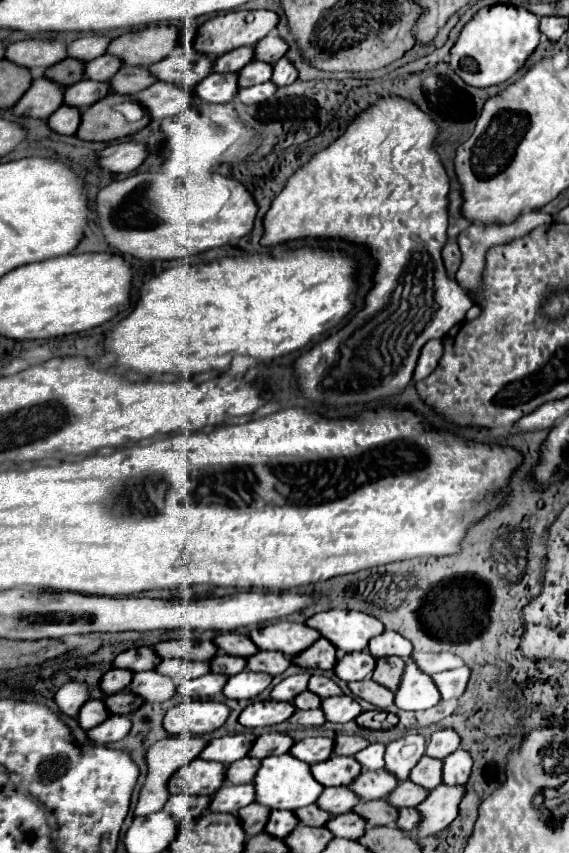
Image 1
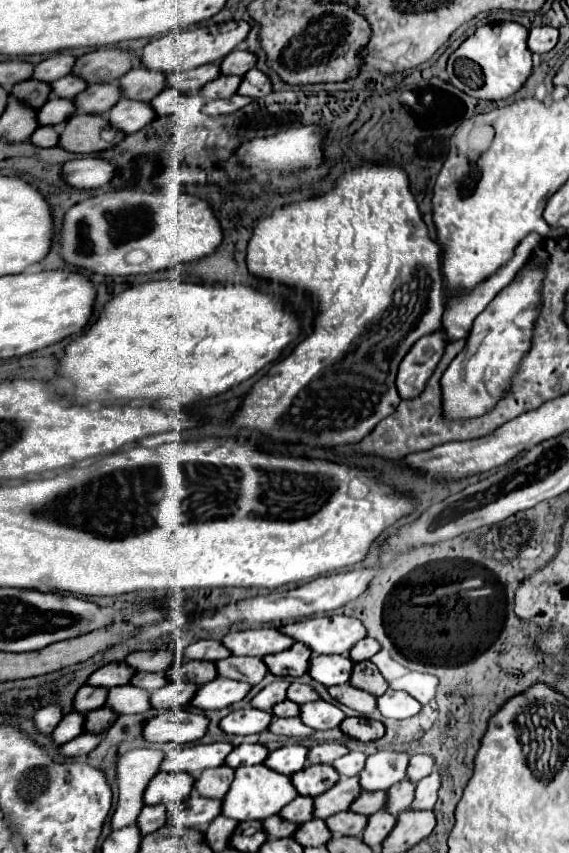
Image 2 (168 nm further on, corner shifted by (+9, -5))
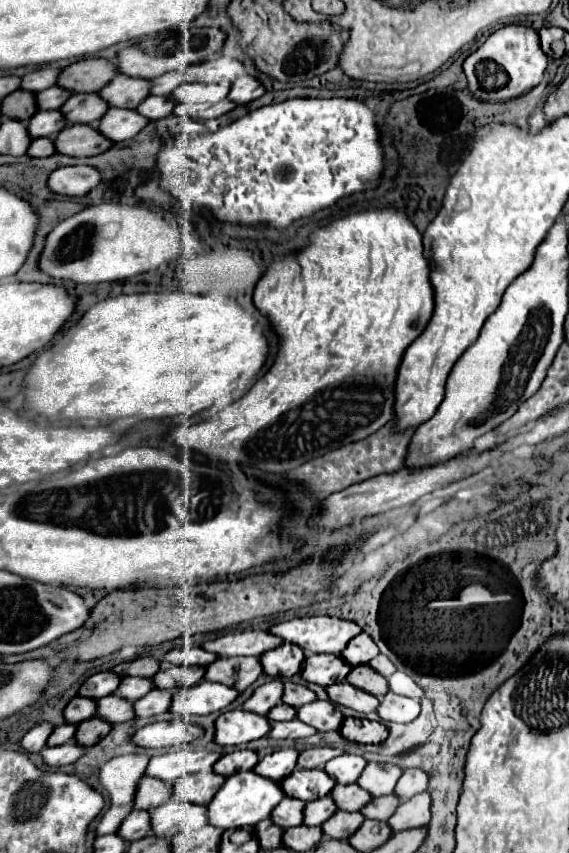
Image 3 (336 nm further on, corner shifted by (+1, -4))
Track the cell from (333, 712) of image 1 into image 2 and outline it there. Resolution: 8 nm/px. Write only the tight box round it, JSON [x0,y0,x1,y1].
[301,701,345,729]

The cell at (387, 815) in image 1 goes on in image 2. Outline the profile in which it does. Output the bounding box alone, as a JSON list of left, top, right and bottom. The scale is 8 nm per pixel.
[325,809,367,837]

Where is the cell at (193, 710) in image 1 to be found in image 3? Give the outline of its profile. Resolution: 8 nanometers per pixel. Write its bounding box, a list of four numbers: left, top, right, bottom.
[131,716,201,748]

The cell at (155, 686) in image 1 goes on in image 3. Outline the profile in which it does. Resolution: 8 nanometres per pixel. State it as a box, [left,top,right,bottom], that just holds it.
[95,694,135,726]

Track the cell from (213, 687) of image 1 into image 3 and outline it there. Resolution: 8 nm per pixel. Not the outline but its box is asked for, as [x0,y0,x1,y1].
[133,690,171,718]

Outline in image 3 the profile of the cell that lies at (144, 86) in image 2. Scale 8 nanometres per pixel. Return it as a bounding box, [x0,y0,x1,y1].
[99,76,149,108]

